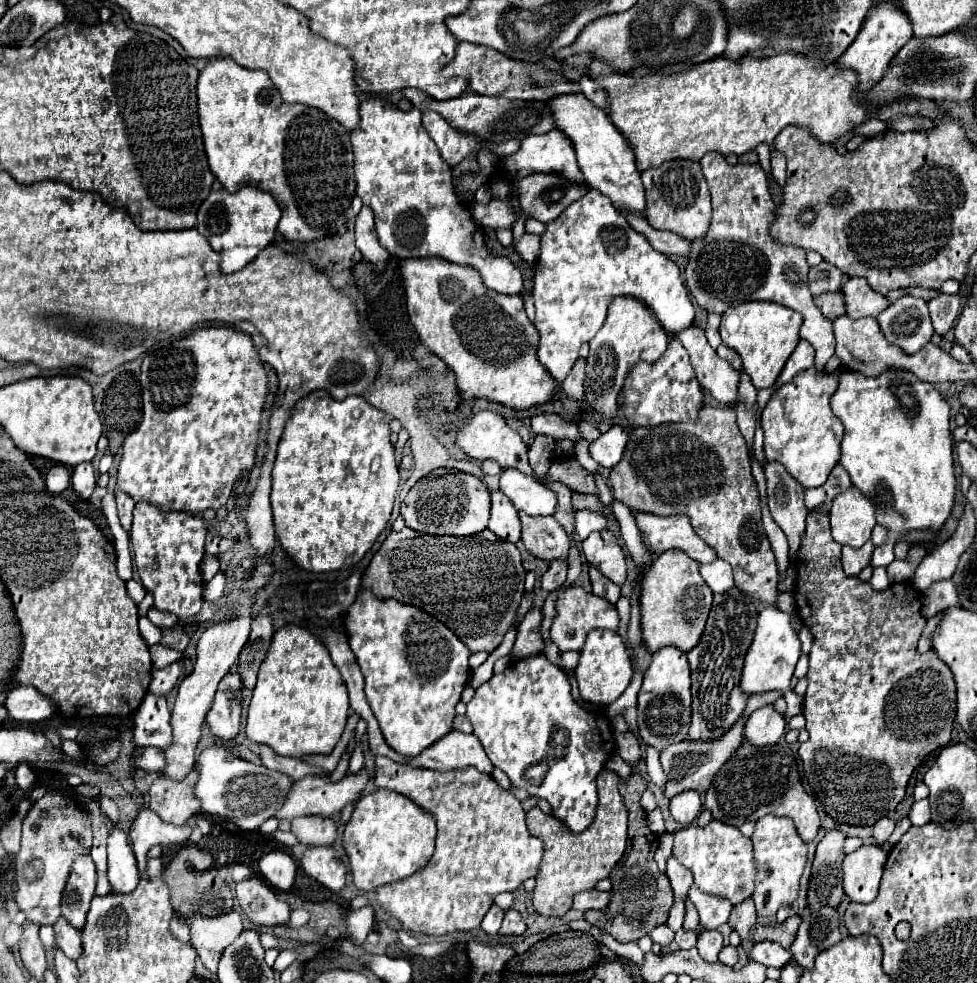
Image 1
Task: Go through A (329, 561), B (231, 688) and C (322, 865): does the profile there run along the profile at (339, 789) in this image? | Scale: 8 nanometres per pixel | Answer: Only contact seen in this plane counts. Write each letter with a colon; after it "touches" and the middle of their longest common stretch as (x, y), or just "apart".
A: apart
B: apart
C: apart

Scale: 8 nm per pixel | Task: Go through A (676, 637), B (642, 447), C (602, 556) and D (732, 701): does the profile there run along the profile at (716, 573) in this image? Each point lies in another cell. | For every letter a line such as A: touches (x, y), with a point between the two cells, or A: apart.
A: touches (704, 580)
B: touches (731, 569)
C: apart
D: touches (724, 591)

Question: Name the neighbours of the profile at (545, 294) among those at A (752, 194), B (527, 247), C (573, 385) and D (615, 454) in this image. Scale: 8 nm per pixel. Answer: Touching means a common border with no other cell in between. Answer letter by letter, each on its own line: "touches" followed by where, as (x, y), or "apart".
A: touches (689, 294)
B: touches (538, 249)
C: touches (570, 369)
D: apart

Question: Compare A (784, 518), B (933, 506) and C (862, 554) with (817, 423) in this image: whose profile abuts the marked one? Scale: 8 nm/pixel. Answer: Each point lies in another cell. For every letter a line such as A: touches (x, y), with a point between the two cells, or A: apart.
A: touches (787, 473)
B: touches (835, 416)
C: apart

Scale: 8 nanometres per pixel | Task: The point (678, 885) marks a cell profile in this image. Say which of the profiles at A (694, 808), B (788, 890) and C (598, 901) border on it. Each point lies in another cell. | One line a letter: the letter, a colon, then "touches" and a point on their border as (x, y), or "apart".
A: apart
B: apart
C: apart

